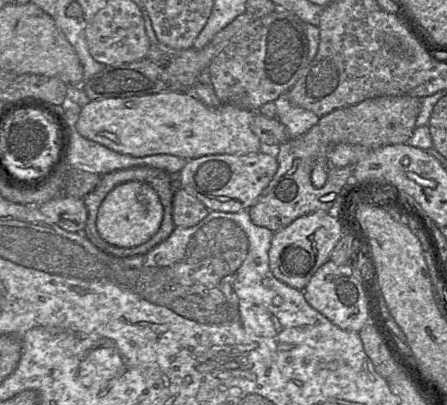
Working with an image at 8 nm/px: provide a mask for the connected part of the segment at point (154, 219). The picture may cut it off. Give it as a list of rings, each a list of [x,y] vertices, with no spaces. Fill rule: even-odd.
[[[129,181],[115,187],[99,207],[96,227],[107,243],[120,247],[137,247],[148,241],[160,228],[163,205],[156,191],[148,184]]]

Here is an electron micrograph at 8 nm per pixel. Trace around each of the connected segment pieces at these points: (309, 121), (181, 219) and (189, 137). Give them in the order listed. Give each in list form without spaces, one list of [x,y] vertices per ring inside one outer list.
[[[288,91],[280,94],[274,102],[276,118],[285,126],[289,138],[304,134],[320,119],[314,112],[293,104]]]
[[[178,187],[172,205],[175,228],[192,227],[201,222],[210,212],[200,200],[181,187]]]
[[[169,91],[90,101],[82,107],[76,128],[84,138],[124,155],[169,154],[190,160],[206,155],[261,151],[262,143],[251,129],[255,112],[258,111],[223,103],[211,107],[190,92]]]

